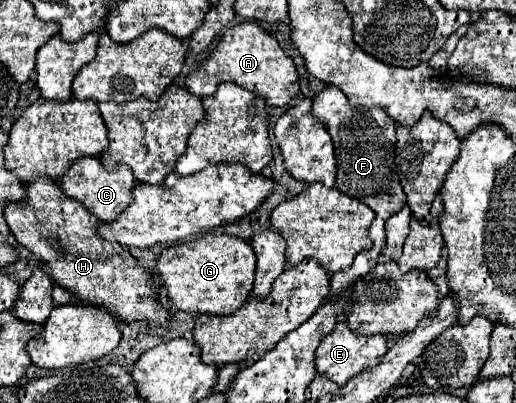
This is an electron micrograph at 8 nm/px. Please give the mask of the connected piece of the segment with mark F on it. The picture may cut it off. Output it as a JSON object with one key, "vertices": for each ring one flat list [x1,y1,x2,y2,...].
{"vertices":[[329,85,313,99,313,111,311,111,329,131,333,145,335,145,335,157,337,157,337,183,335,187,351,195,365,205,369,205,375,211,375,221,369,227,369,237,373,241,373,249,363,251,355,257,351,269,333,273,331,277,331,289,327,293,327,301,333,301,335,297,341,297,357,277,369,273,373,265,377,265,381,257,381,249,385,247,385,221,401,211,401,207,407,205,407,195,403,193,403,187,399,183,399,175,395,169,395,121,379,107,351,107,347,97,341,93,341,89]]}

